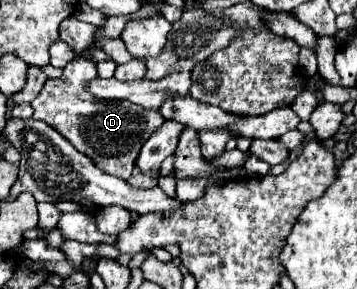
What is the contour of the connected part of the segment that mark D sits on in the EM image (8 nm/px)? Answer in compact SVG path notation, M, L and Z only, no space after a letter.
M74 16L62 22L60 40L64 40L76 52L76 58L64 68L64 74L60 78L46 80L42 92L32 102L32 118L42 120L50 128L58 130L66 140L74 144L78 152L88 154L102 172L128 180L142 144L164 124L164 118L158 110L146 110L126 100L98 100L88 92L88 84L90 80L98 78L98 70L84 52L94 42L96 32L100 32L98 26L80 22Z

